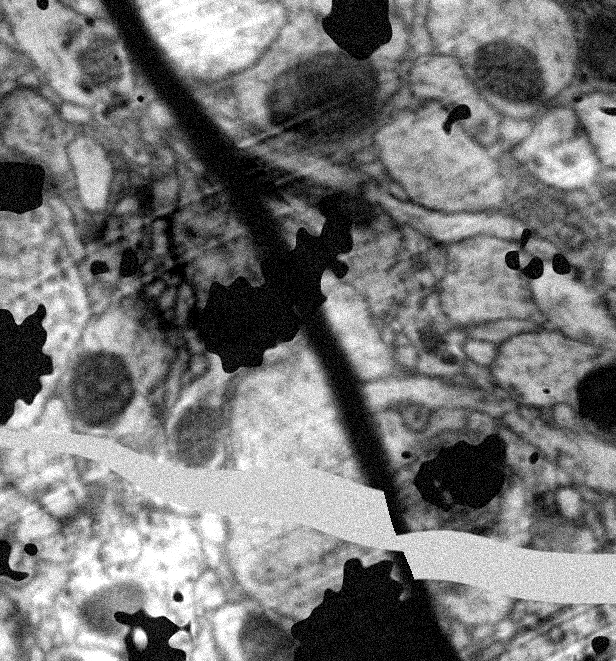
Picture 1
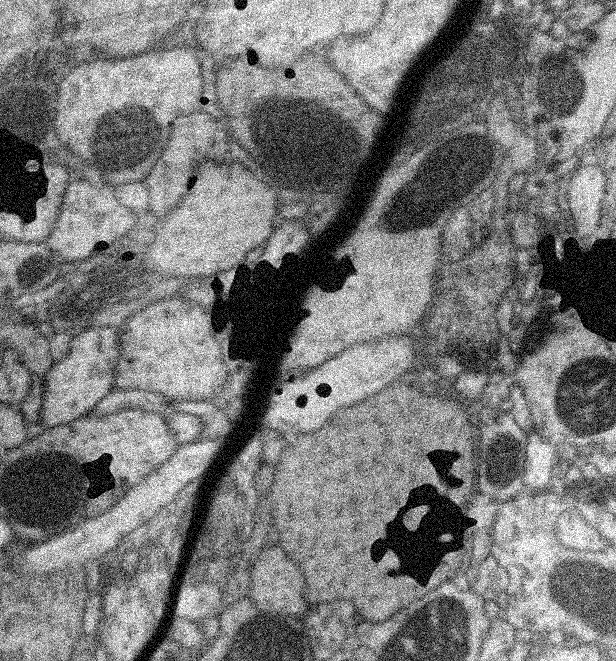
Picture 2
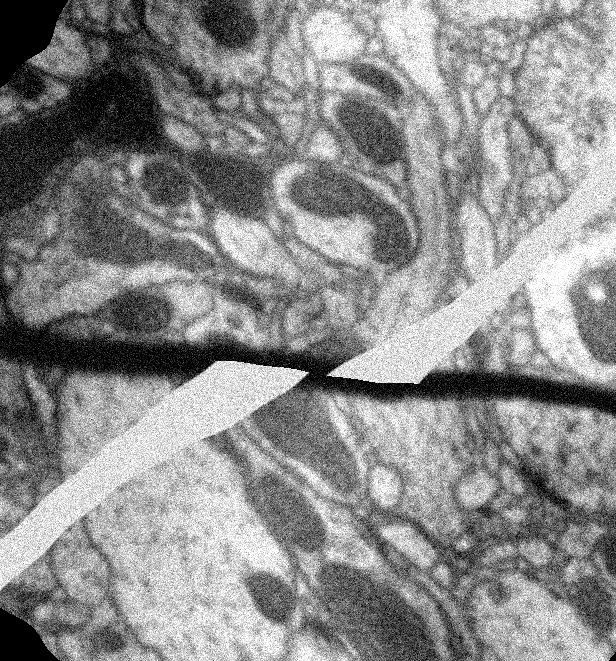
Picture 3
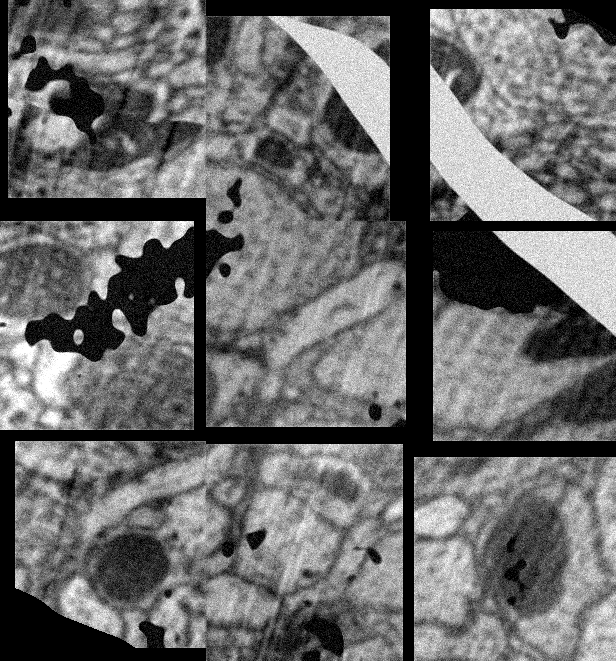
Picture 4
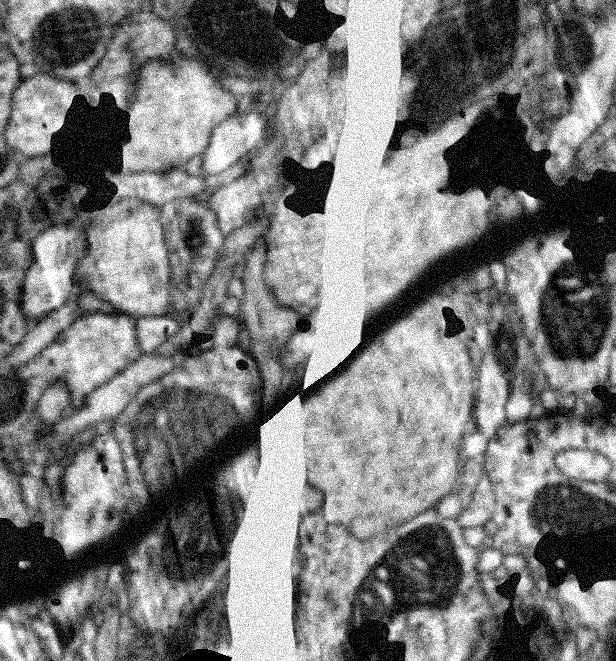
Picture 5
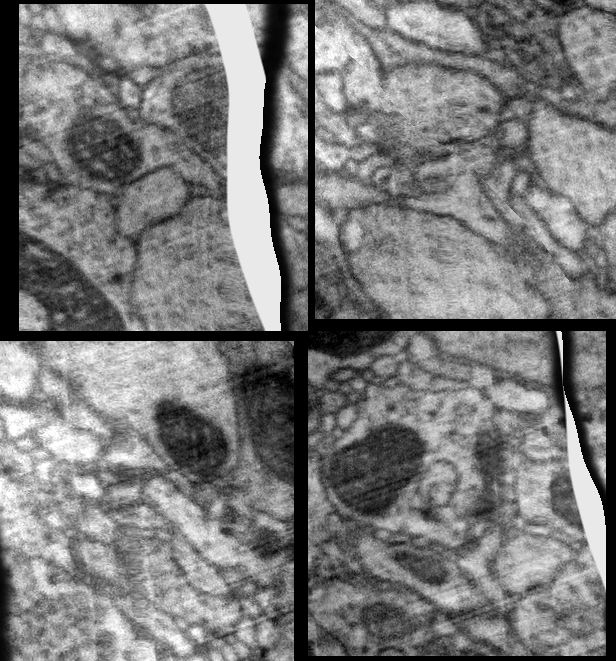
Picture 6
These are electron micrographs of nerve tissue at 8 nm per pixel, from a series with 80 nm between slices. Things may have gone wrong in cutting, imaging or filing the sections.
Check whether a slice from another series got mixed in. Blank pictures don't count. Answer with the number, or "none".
3

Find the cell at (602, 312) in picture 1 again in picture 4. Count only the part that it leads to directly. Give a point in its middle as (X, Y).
(221, 601)

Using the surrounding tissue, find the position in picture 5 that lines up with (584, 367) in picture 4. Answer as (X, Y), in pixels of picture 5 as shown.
(447, 140)

